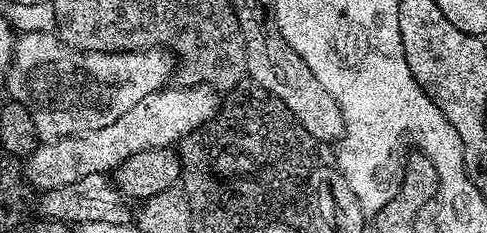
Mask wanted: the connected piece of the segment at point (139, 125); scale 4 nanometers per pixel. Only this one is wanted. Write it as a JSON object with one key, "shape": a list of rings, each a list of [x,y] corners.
{"shape":[[[207,91],[168,92],[135,102],[123,118],[115,118],[103,130],[85,132],[81,136],[64,136],[61,140],[38,143],[37,149],[24,161],[23,176],[34,189],[50,192],[59,186],[71,186],[87,174],[112,173],[131,154],[140,154],[154,144],[165,143],[174,136],[187,132],[213,112],[214,99]]]}

